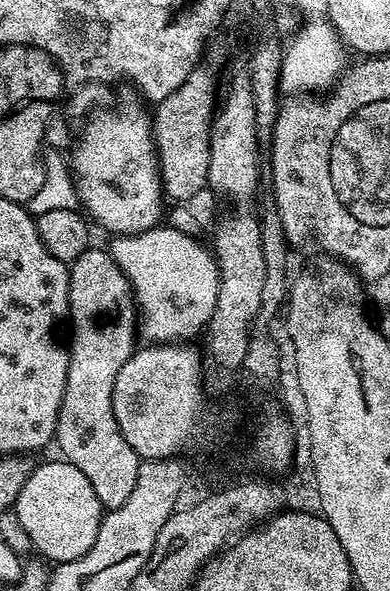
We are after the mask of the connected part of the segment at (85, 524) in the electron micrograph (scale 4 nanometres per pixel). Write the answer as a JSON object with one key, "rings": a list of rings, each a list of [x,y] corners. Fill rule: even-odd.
{"rings":[[[57,461],[35,465],[24,488],[20,488],[16,503],[20,524],[24,524],[24,532],[28,532],[31,547],[39,550],[43,559],[51,558],[54,564],[84,556],[84,552],[92,548],[104,517],[102,505],[100,500],[96,500],[96,492],[92,492],[88,476],[84,476],[84,472],[71,462]]]}

